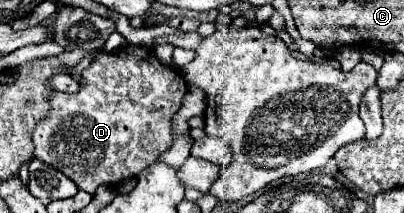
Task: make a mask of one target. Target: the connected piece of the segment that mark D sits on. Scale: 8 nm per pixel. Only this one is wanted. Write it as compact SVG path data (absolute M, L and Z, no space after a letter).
M134 44L120 48L120 52L100 50L78 82L78 92L52 92L52 98L48 98L50 110L32 132L34 156L72 178L80 190L94 194L100 184L110 186L138 176L140 170L148 168L164 150L168 150L172 144L170 118L182 106L188 84L178 70L162 64L152 50Z

